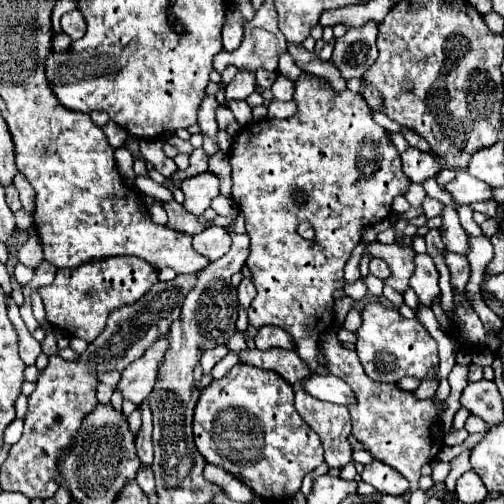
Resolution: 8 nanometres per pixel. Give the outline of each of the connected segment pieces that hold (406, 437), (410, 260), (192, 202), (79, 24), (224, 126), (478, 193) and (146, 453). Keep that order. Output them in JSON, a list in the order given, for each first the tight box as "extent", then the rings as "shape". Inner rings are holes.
[{"extent":[320,330,444,488],"shape":[[[326,330],[320,336],[320,348],[326,358],[330,374],[342,378],[356,394],[356,406],[348,406],[352,418],[352,434],[358,442],[366,444],[372,456],[394,470],[398,470],[414,488],[420,478],[420,468],[434,460],[442,446],[442,412],[444,406],[436,406],[432,398],[420,400],[414,392],[398,388],[398,384],[384,384],[368,378],[354,350],[342,346],[336,330]]]},{"extent":[370,242,416,294],"shape":[[[372,242],[370,246],[370,254],[372,256],[380,256],[386,260],[386,264],[390,266],[390,276],[384,280],[386,286],[394,288],[396,292],[404,294],[404,290],[408,288],[410,276],[414,274],[414,258],[416,252],[410,244],[380,244],[380,242]]]},{"extent":[182,170,220,216],"shape":[[[206,170],[202,174],[186,178],[182,182],[182,192],[186,196],[184,208],[194,216],[200,216],[210,206],[210,200],[220,194],[220,180],[214,172]]]},{"extent":[60,10,86,40],"shape":[[[72,10],[72,12],[64,14],[64,16],[62,16],[62,20],[60,20],[60,26],[62,26],[62,30],[64,30],[72,40],[82,38],[82,36],[84,36],[84,32],[86,32],[84,16],[80,14],[80,10]]]},{"extent":[216,106,240,138],"shape":[[[218,106],[218,110],[216,110],[216,122],[218,122],[218,128],[220,130],[224,130],[224,132],[228,132],[232,138],[240,132],[240,124],[236,122],[236,118],[234,118],[234,114],[230,112],[230,108],[228,106]]]},{"extent":[446,170,494,204],"shape":[[[460,170],[460,174],[446,186],[448,192],[452,192],[454,200],[458,204],[472,204],[472,202],[488,202],[494,198],[492,188],[486,182],[480,182],[472,178],[466,170]]]},{"extent":[136,402,152,464],"shape":[[[144,402],[140,404],[140,412],[142,412],[142,428],[140,428],[140,434],[136,438],[136,450],[138,450],[142,464],[152,464],[152,442],[150,442],[152,414],[150,414],[150,408]]]}]

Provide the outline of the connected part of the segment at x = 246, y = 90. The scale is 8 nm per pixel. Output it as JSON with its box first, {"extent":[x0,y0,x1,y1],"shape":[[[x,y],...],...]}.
{"extent":[226,70,254,104],"shape":[[[238,70],[234,80],[226,86],[226,104],[230,100],[244,100],[254,92],[254,72]]]}

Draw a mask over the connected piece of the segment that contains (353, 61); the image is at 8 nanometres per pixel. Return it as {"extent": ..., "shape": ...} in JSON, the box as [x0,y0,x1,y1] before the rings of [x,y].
{"extent":[332,22,378,80],"shape":[[[368,22],[360,28],[350,28],[342,38],[336,40],[332,52],[332,64],[340,70],[344,80],[362,78],[362,74],[376,60],[376,34],[378,28],[374,22]]]}

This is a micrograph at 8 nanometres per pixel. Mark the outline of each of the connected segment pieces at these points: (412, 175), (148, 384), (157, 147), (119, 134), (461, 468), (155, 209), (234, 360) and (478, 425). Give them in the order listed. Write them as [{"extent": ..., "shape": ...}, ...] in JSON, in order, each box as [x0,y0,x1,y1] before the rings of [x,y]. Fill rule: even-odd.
[{"extent":[400,148,440,182],"shape":[[[408,148],[400,154],[402,170],[412,182],[424,182],[426,178],[434,178],[440,170],[440,162],[430,154],[418,148]]]},{"extent":[118,338,168,404],"shape":[[[160,338],[152,348],[144,352],[136,362],[126,366],[122,372],[122,378],[118,382],[118,390],[124,400],[130,400],[134,404],[140,404],[142,400],[148,398],[156,376],[158,376],[158,366],[164,356],[164,350],[168,348],[166,338]]]},{"extent":[140,138,178,178],"shape":[[[144,138],[144,140],[140,140],[140,150],[142,150],[142,158],[146,162],[150,162],[154,166],[154,170],[164,174],[166,178],[170,178],[178,170],[174,160],[164,154],[160,138]]]},{"extent":[102,120,128,148],"shape":[[[110,120],[102,130],[104,130],[104,134],[106,134],[108,142],[110,142],[114,148],[122,146],[122,144],[124,144],[124,140],[126,140],[126,136],[128,136],[124,130],[118,130],[118,128],[116,128],[116,124],[114,124],[112,120]]]},{"extent":[444,450,472,490],"shape":[[[470,450],[462,452],[458,458],[454,458],[454,460],[450,462],[452,470],[450,470],[450,474],[448,474],[446,482],[444,482],[448,490],[454,490],[454,488],[456,488],[456,480],[458,480],[464,472],[468,472],[468,470],[472,468],[472,466],[470,466],[470,462],[468,462],[468,458],[470,458]]]},{"extent":[149,200,168,225],"shape":[[[154,200],[154,204],[149,209],[152,220],[156,222],[156,224],[166,225],[168,221],[168,216],[166,210],[164,210],[164,206],[162,206],[162,202],[160,200]]]},{"extent":[211,351,239,379],"shape":[[[230,351],[222,360],[220,360],[212,369],[211,374],[214,379],[220,379],[224,377],[233,366],[239,363],[237,354]]]},{"extent":[466,416,486,434],"shape":[[[468,416],[468,420],[466,420],[466,432],[468,434],[484,434],[486,432],[486,422],[482,420],[482,418],[478,418],[478,416]]]}]

